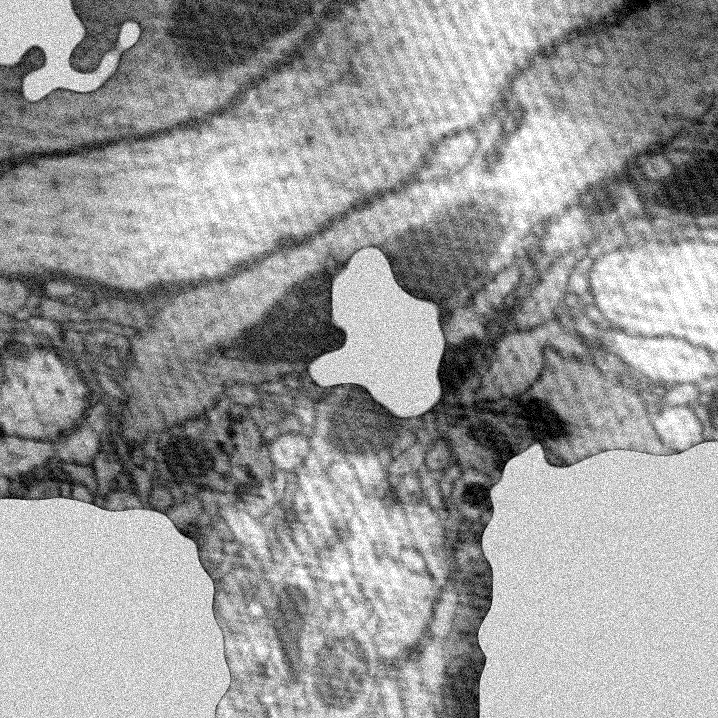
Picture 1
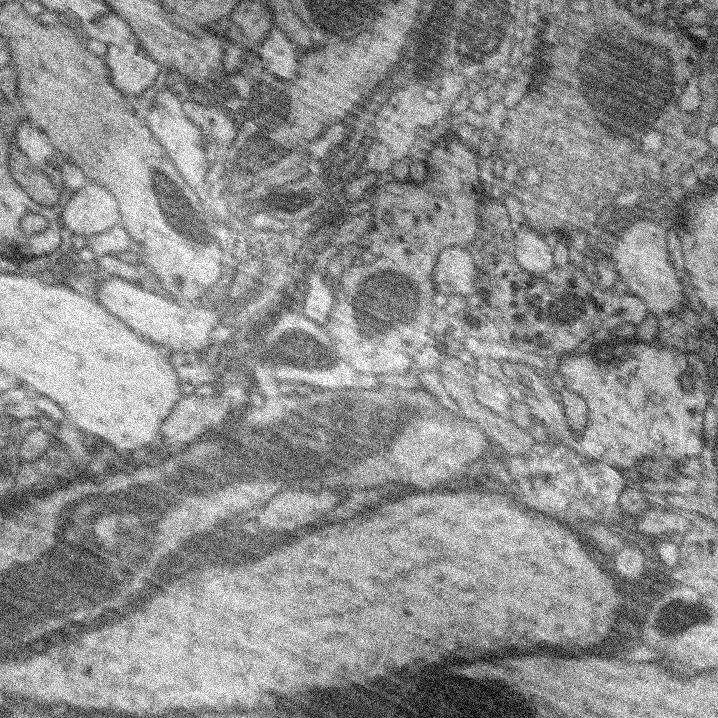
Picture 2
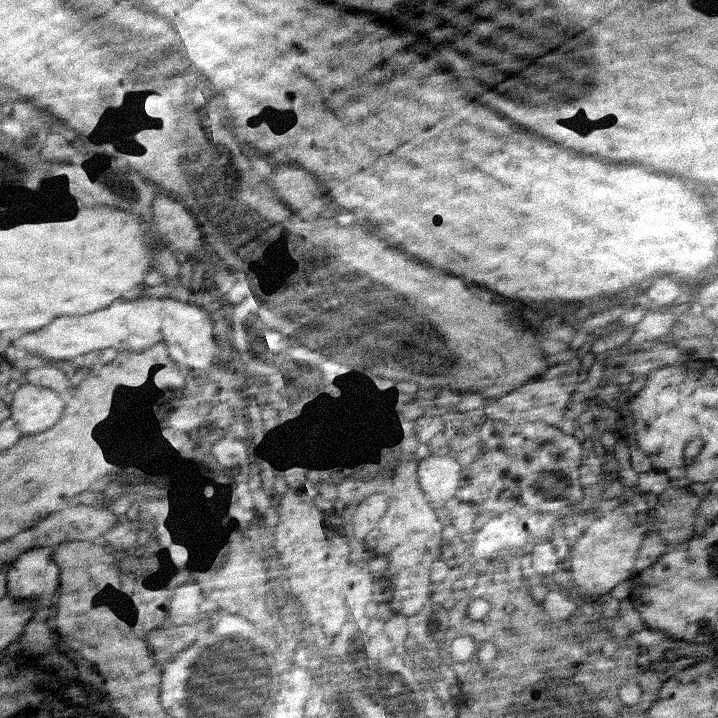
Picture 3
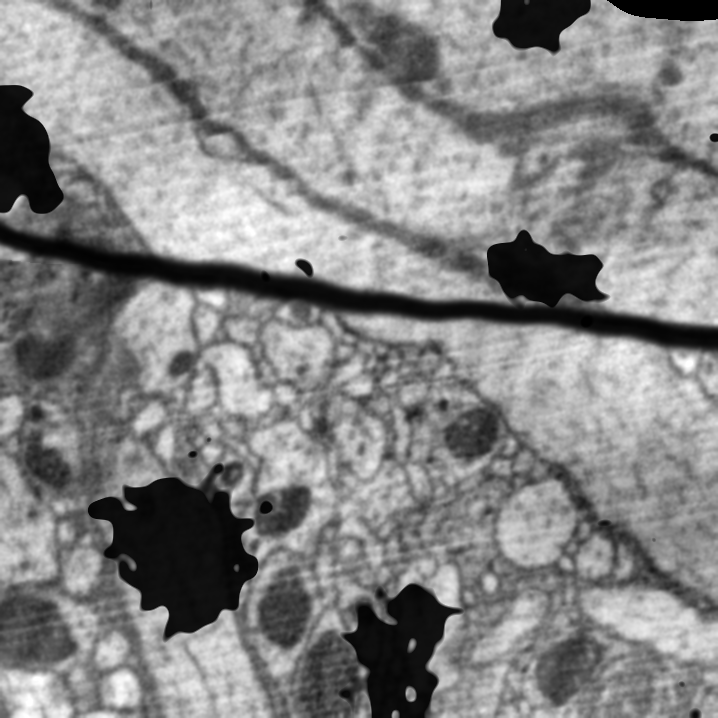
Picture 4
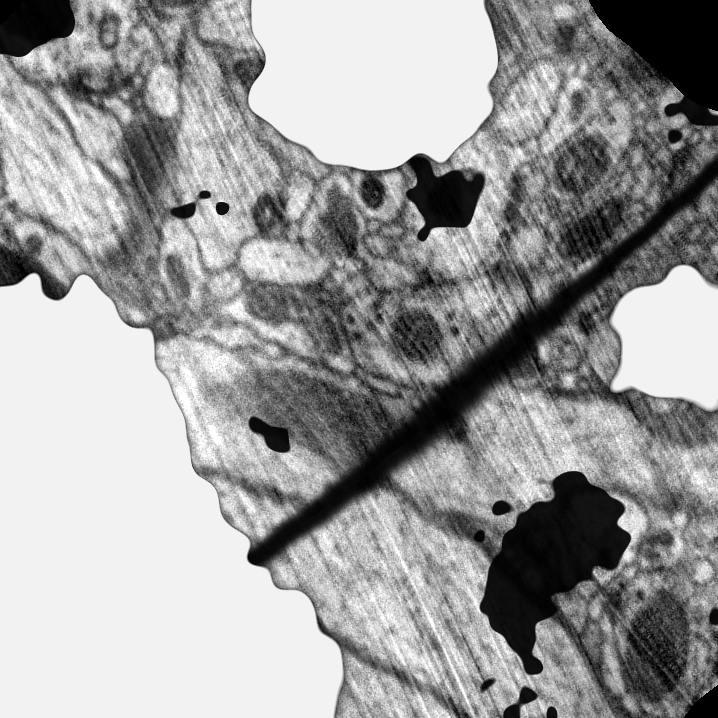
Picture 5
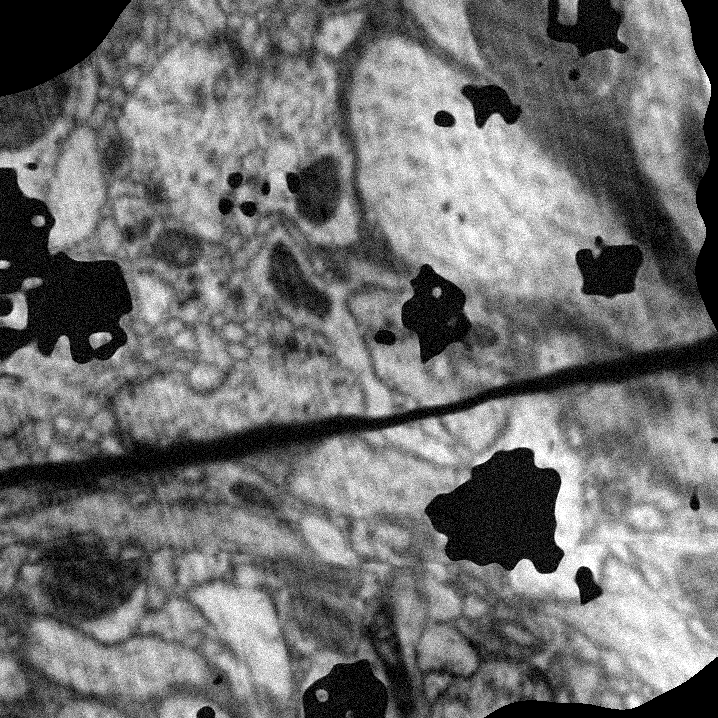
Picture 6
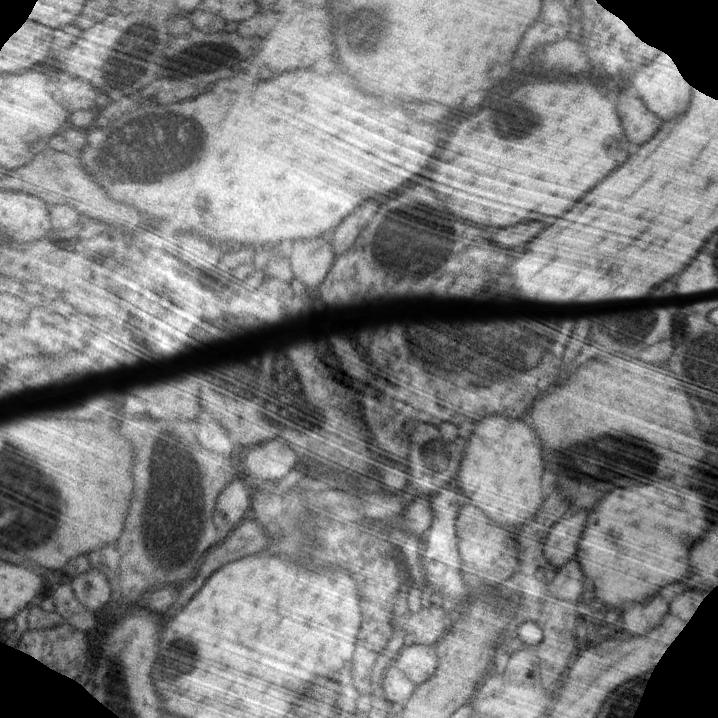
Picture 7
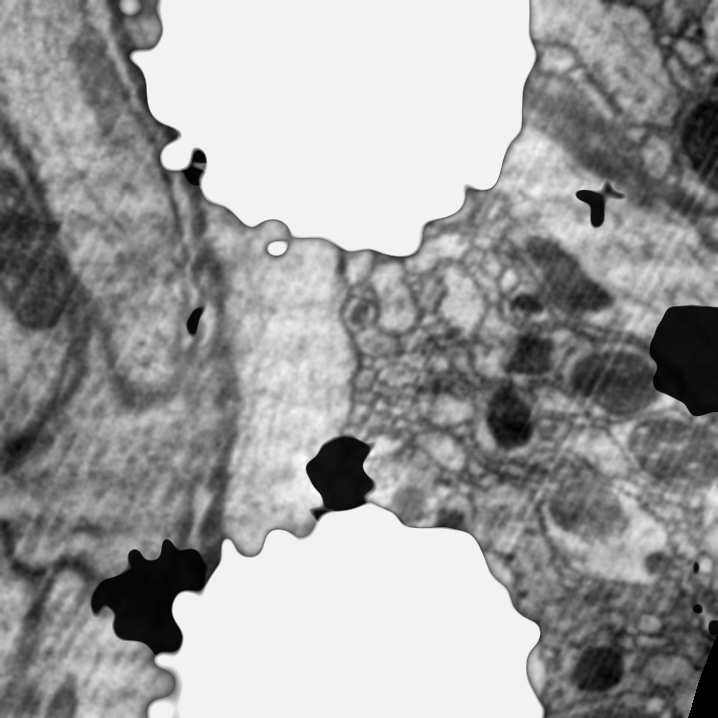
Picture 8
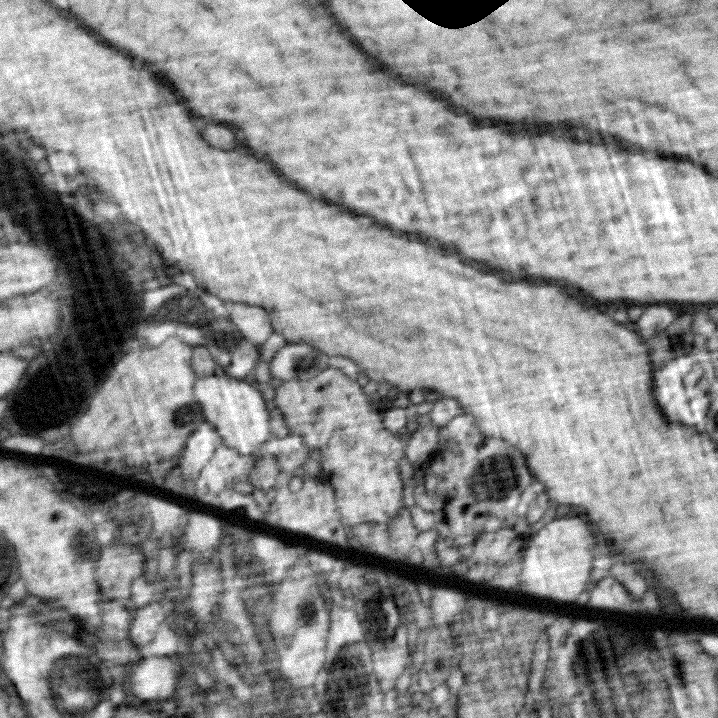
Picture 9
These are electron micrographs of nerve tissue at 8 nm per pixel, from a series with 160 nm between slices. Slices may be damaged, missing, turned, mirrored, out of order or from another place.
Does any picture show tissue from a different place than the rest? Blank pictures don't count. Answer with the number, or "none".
7

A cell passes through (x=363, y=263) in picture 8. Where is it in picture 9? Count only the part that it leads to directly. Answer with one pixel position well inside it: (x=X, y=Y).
(x=252, y=323)

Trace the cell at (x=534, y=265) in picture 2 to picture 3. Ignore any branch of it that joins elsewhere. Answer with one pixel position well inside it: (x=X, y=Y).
(x=506, y=532)

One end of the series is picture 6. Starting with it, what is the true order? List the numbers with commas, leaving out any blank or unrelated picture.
6, 2, 3, 1, 5, 9, 4, 8

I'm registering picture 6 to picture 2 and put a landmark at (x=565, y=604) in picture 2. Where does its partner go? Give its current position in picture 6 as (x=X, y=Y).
(x=384, y=69)

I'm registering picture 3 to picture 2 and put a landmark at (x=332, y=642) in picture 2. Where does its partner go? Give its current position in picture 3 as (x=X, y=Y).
(x=408, y=106)

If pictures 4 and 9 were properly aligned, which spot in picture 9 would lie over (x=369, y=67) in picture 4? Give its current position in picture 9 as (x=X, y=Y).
(x=354, y=57)

